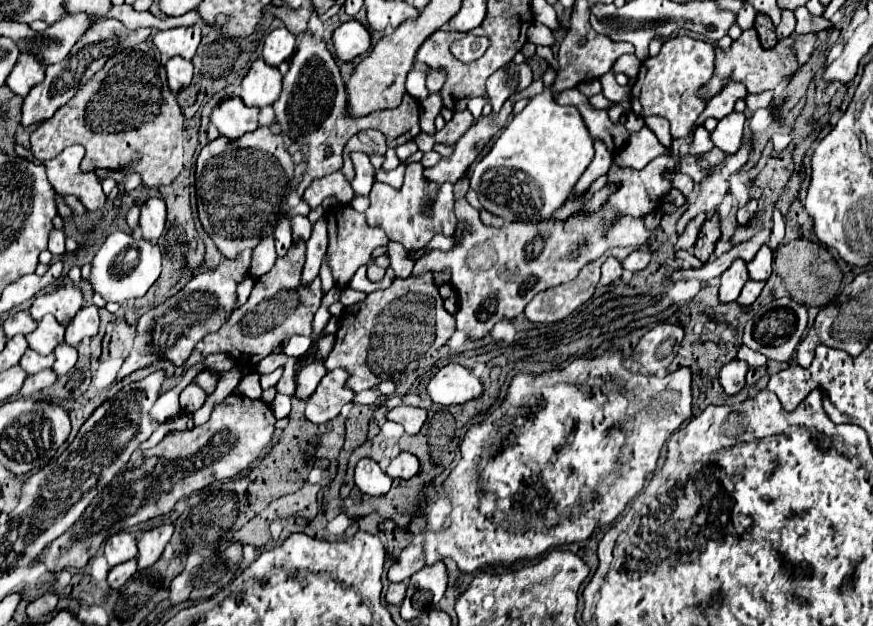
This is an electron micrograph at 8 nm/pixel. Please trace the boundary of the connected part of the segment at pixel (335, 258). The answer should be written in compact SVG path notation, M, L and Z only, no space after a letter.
M340 203L340 205L330 207L330 209L336 209L336 211L332 211L326 217L326 221L328 221L328 239L330 239L328 253L326 253L326 263L330 265L334 285L338 289L344 289L344 287L348 287L356 269L370 261L372 251L380 245L388 245L388 237L384 235L384 231L380 231L380 227L368 227L366 219L364 219L364 213L354 211L350 205Z

